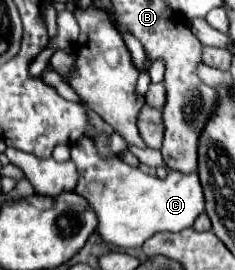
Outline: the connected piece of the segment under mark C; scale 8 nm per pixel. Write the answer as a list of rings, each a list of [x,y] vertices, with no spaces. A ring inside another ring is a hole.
[[[82,138],[80,142],[76,142],[72,146],[72,160],[78,168],[78,184],[76,184],[76,194],[86,198],[86,202],[90,204],[90,208],[94,208],[96,216],[98,216],[98,234],[106,244],[114,244],[118,248],[142,248],[142,244],[154,234],[154,232],[180,232],[184,228],[190,228],[196,220],[198,214],[204,212],[204,194],[202,194],[202,186],[198,180],[198,174],[180,174],[180,172],[170,172],[166,176],[166,180],[160,180],[156,176],[148,176],[144,172],[140,172],[138,168],[130,168],[128,164],[124,164],[120,158],[108,158],[102,160],[98,158],[94,144],[86,138]]]

